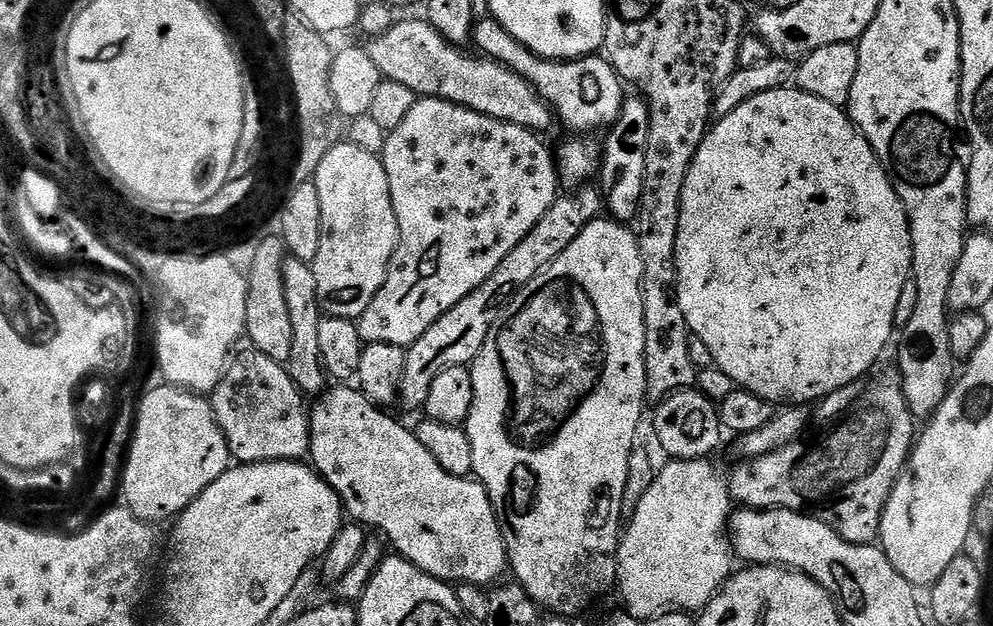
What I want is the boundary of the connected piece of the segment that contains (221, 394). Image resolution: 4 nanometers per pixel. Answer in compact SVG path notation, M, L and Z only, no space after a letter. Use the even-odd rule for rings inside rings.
M247 351L240 357L237 355L225 367L224 377L220 380L219 386L210 394L212 413L215 414L218 426L226 438L233 461L240 464L261 464L271 460L303 461L309 455L312 443L310 412L306 404L304 408L304 393L292 380L285 365L274 362L274 358L266 358L266 354L261 352Z

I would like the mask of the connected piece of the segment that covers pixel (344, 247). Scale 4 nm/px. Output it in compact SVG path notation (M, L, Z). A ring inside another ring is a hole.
M341 142L335 144L335 146L329 150L326 154L326 158L322 158L322 162L318 166L314 177L314 183L318 190L318 198L322 201L322 243L318 245L318 258L314 258L314 262L311 264L314 270L314 282L318 282L318 302L320 303L320 311L324 316L359 321L360 316L366 314L366 306L370 306L370 302L374 302L374 294L378 294L378 290L382 290L382 282L386 282L386 278L388 277L388 267L392 261L396 243L400 240L398 222L396 221L394 206L390 198L390 182L386 178L384 162L377 153L375 156L374 153L367 152L360 144Z

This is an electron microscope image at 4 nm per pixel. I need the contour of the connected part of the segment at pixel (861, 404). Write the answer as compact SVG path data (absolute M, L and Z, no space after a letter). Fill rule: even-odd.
M895 379L876 380L869 388L865 387L861 391L860 397L848 411L829 428L832 428L829 432L795 440L782 446L782 450L774 450L762 458L740 460L732 476L730 472L727 477L728 492L741 508L794 510L804 516L813 516L826 522L826 526L833 528L851 544L873 543L880 535L880 523L886 510L886 502L912 455L918 421L906 402L904 389Z

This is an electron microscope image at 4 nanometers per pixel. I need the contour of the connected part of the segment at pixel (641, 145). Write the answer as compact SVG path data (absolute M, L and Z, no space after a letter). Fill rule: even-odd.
M632 95L625 99L618 118L607 129L608 137L605 138L604 144L602 143L602 163L598 169L598 180L601 180L599 183L606 189L607 215L626 225L631 225L640 214L642 190L646 178L646 146L650 143L648 101L643 95Z

